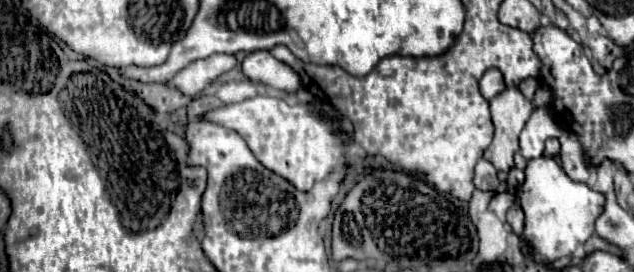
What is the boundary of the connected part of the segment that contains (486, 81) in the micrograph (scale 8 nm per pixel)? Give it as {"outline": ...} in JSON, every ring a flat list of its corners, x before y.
{"outline":[[487,69,479,81,479,87,481,87,481,95,485,99,493,99,495,95,499,95,503,89,505,89,505,83,503,83,503,75,499,69]]}

